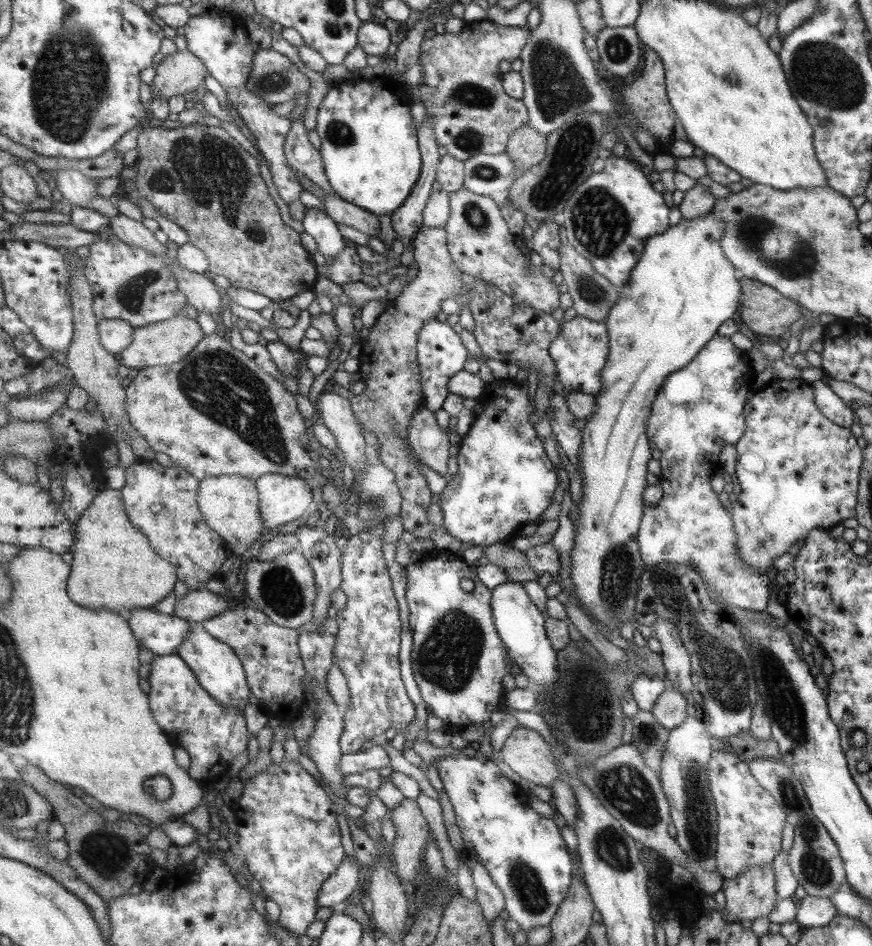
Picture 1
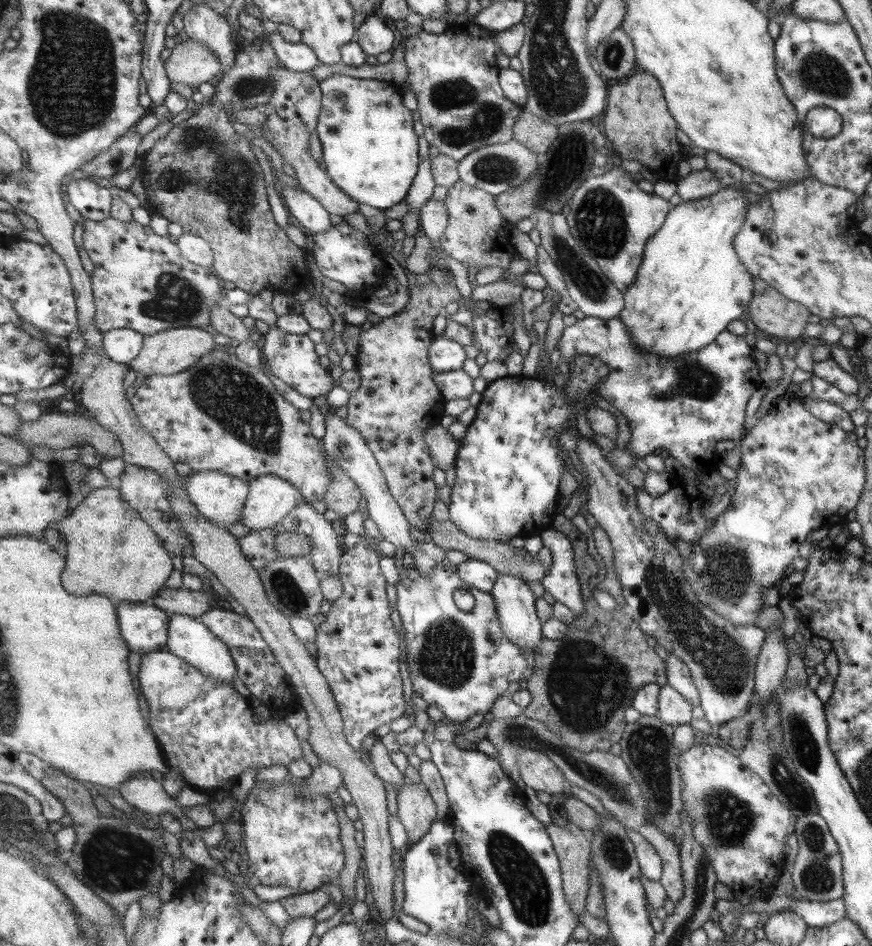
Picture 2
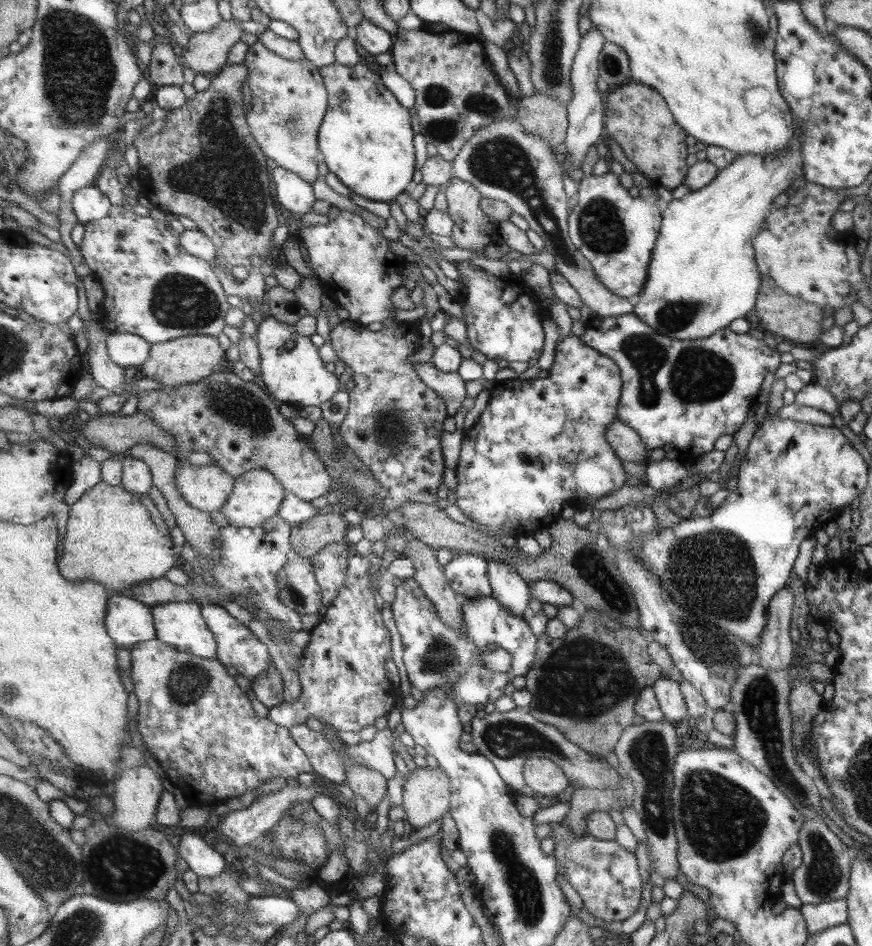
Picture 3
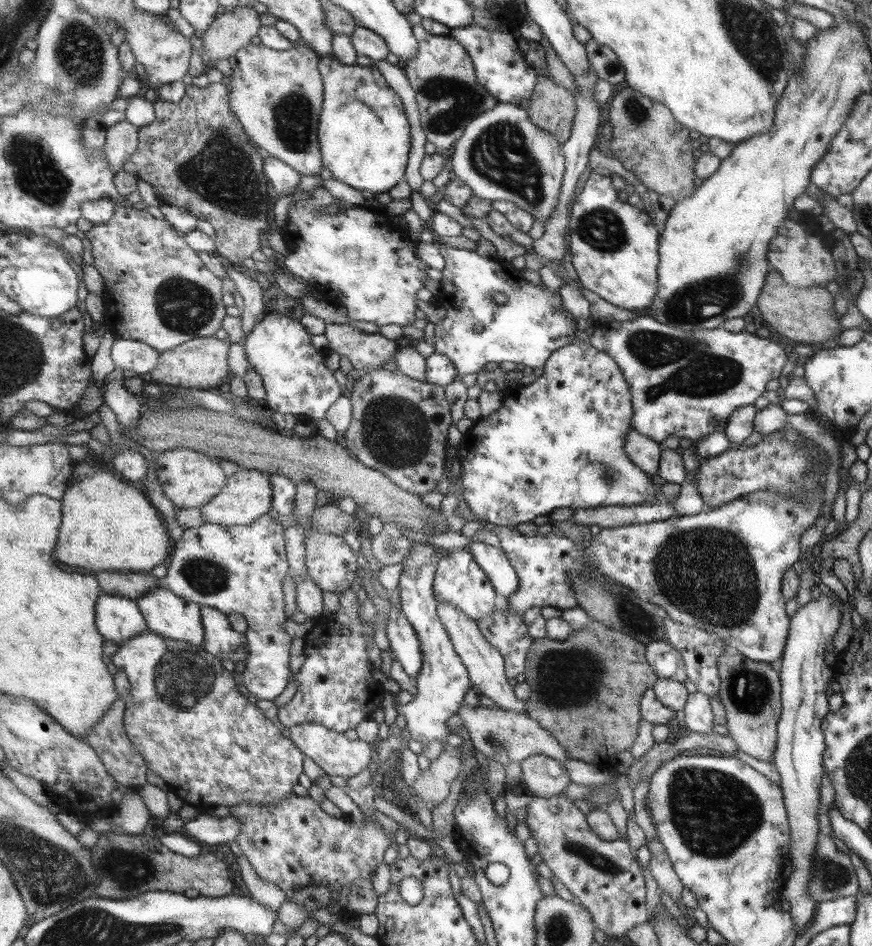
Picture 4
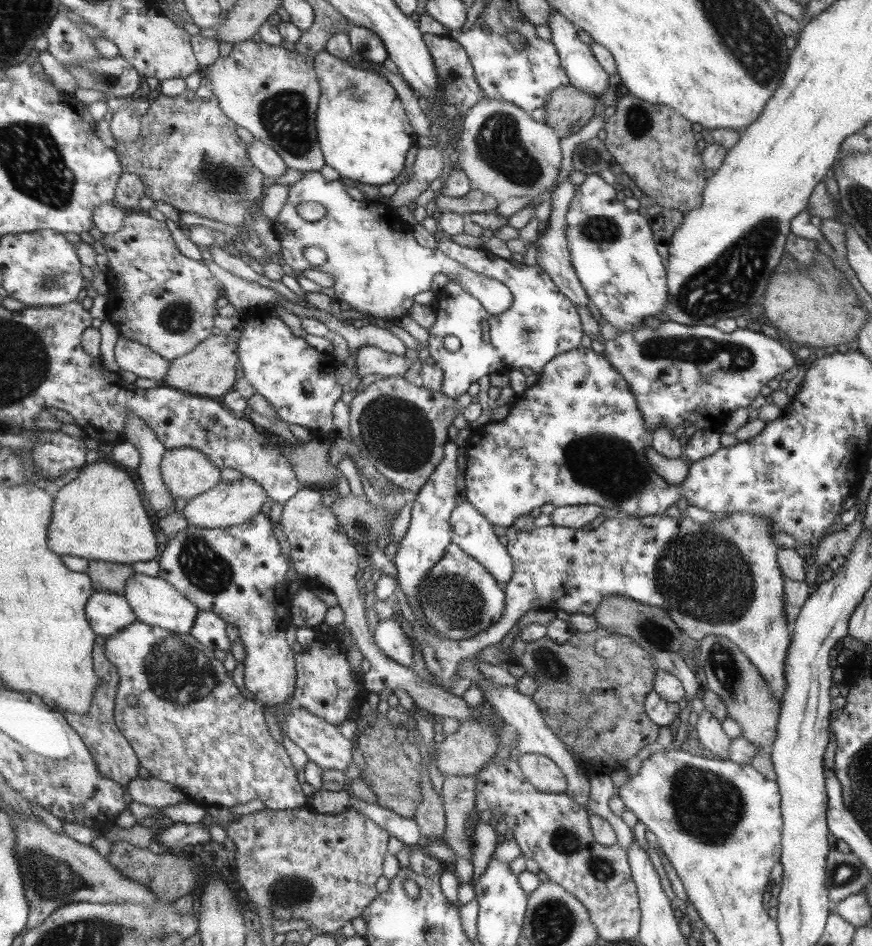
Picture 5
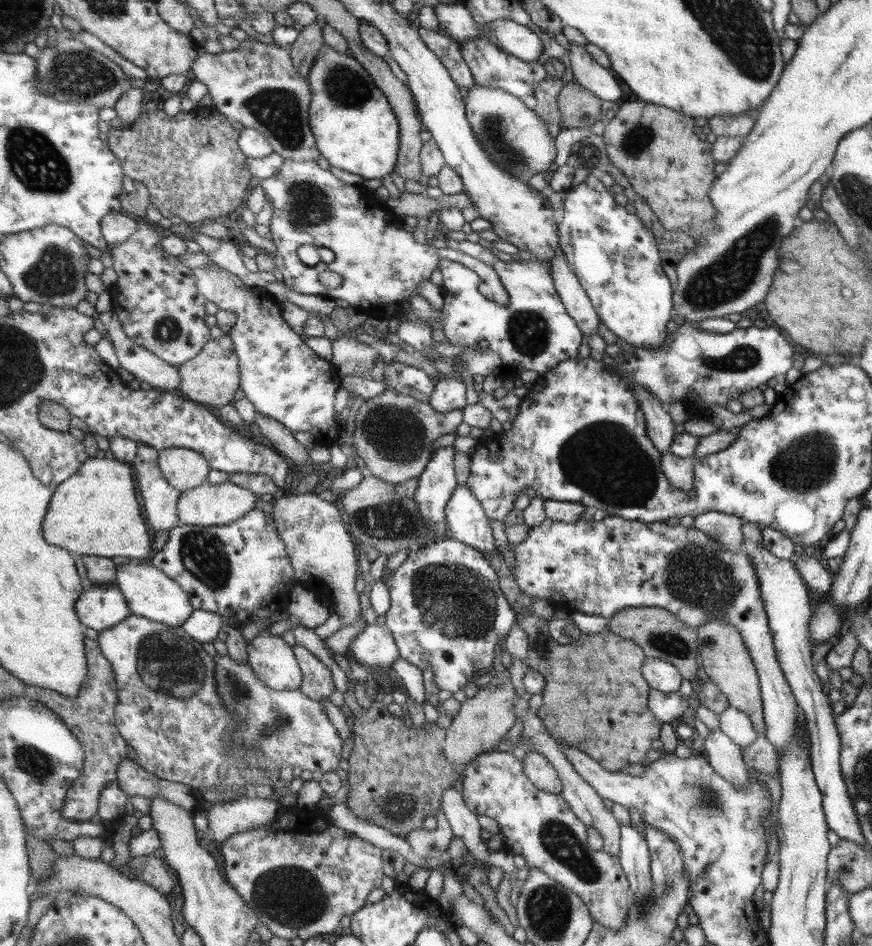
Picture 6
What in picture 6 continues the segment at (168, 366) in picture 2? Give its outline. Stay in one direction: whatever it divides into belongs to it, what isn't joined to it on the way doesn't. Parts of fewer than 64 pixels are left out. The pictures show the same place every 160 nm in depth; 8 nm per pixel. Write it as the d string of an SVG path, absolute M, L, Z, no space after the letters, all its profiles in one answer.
M227 333L211 339L196 358L182 364L179 369L182 383L178 393L183 397L213 410L219 410L234 403L240 386L240 358L236 353L233 339Z

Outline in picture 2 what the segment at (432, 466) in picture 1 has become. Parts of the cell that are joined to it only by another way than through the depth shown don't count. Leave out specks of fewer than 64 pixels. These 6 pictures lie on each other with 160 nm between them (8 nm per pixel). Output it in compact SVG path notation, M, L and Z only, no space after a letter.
M440 425L429 427L425 431L424 441L438 469L445 471L455 466L459 441L453 440L444 428Z

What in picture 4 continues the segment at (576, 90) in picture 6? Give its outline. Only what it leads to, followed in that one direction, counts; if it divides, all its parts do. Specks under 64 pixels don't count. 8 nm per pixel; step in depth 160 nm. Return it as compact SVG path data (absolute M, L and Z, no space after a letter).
M538 76L538 82L528 102L527 113L537 128L545 129L547 132L552 133L554 137L557 137L558 141L564 143L572 132L572 123L576 116L576 98L571 91L561 85L556 85L551 79Z

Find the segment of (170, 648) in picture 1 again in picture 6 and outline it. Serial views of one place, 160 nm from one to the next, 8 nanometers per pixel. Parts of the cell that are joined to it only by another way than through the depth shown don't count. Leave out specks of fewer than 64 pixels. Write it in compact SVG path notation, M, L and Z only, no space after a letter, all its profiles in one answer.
M116 583L88 585L76 602L76 611L85 626L98 632L123 622L132 614L124 592Z

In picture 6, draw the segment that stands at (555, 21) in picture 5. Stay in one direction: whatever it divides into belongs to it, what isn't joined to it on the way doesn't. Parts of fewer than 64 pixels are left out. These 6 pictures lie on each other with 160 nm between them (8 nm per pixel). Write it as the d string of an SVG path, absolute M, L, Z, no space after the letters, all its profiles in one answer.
M569 42L569 66L574 74L573 82L580 84L601 100L615 102L621 98L621 88L609 69L599 67L584 47Z

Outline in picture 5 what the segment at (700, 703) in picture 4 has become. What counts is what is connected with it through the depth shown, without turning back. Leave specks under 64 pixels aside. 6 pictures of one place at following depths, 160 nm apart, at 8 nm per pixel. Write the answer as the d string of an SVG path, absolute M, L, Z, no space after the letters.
M703 709L698 714L697 723L694 728L698 740L705 749L721 760L728 760L730 742L732 740L723 732L720 721L712 713Z

